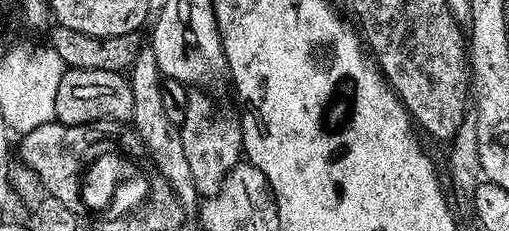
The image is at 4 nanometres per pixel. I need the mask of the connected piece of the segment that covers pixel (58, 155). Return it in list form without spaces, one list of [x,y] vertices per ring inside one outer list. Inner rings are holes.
[[[46,122],[41,124],[41,128],[33,128],[33,132],[22,135],[17,142],[18,157],[29,168],[33,168],[41,176],[41,184],[45,184],[48,195],[57,200],[61,200],[61,204],[65,204],[65,208],[78,211],[80,209],[80,181],[84,175],[84,171],[94,161],[95,158],[102,156],[105,151],[103,145],[102,129],[96,128],[94,125],[86,126],[66,126],[64,122]]]

